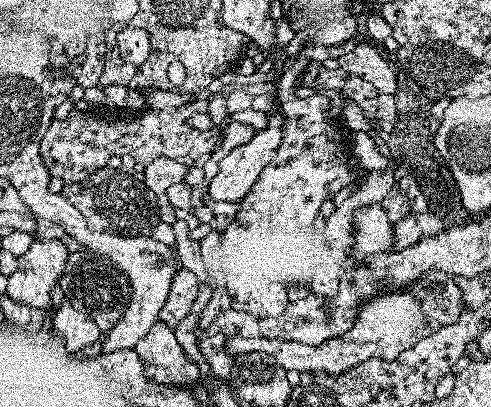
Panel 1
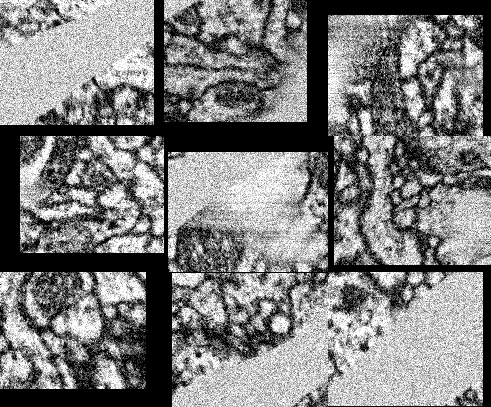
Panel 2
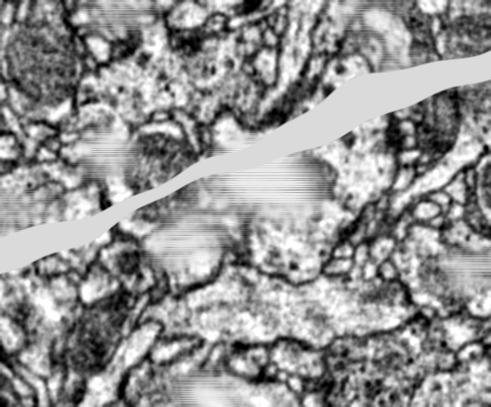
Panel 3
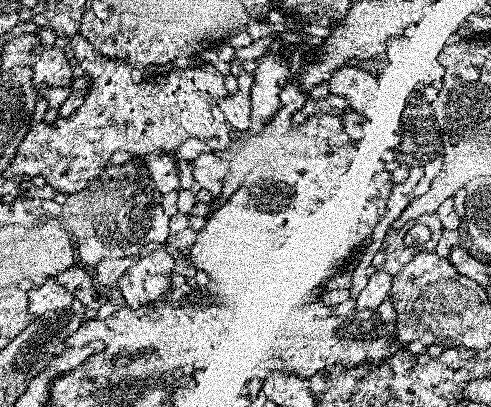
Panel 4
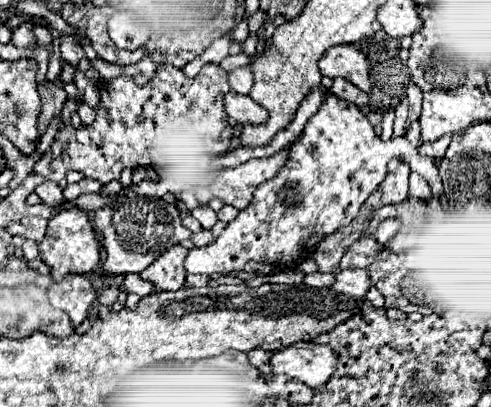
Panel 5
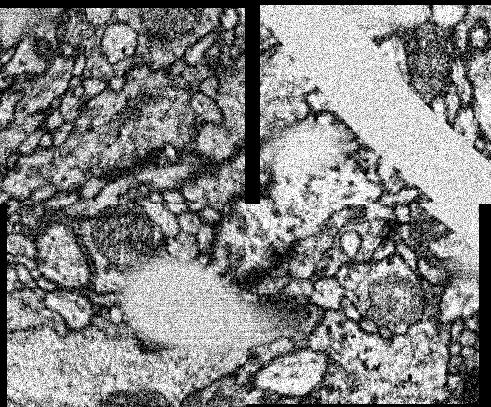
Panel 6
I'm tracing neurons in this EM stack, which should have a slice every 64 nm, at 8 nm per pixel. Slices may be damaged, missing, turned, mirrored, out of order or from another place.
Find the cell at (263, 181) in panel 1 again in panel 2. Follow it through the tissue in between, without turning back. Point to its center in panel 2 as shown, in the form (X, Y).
(359, 329)

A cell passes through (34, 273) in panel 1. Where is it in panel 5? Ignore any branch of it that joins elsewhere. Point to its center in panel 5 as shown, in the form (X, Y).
(70, 246)

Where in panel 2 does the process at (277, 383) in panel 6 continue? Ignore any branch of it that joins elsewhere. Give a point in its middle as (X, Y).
(229, 101)

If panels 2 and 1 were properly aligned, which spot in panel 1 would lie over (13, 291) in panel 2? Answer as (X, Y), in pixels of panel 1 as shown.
(142, 291)

